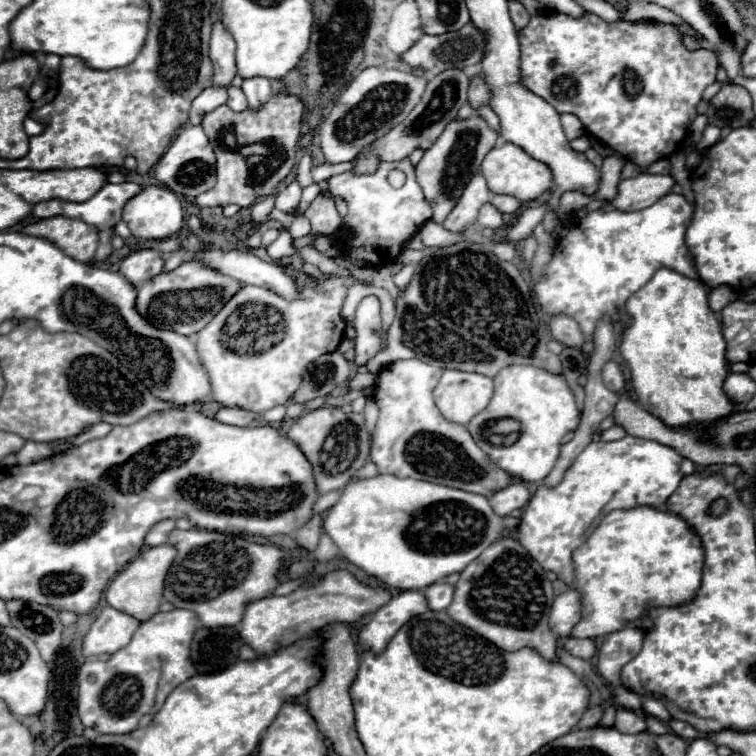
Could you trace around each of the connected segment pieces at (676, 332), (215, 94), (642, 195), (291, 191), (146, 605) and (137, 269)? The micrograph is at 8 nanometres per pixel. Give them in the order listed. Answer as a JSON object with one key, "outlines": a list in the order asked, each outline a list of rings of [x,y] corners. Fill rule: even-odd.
{"outlines":[[[[660,268],[636,294],[632,294],[632,298],[628,298],[626,310],[632,322],[622,332],[620,354],[630,370],[631,386],[638,394],[638,404],[644,410],[656,414],[662,422],[668,422],[668,426],[686,426],[688,422],[706,426],[716,418],[732,414],[734,406],[722,390],[728,374],[726,342],[720,320],[708,306],[708,290],[704,282],[686,278],[670,268]]],[[[206,88],[202,90],[194,102],[192,102],[192,108],[190,108],[190,124],[200,124],[204,114],[216,110],[218,106],[226,104],[226,88]]],[[[640,174],[636,178],[620,180],[618,194],[612,200],[616,210],[634,212],[652,206],[662,196],[666,196],[674,186],[672,176],[656,176],[656,174]]],[[[294,180],[288,188],[286,188],[286,212],[290,212],[292,210],[292,206],[298,206],[298,202],[300,202],[300,194],[302,194],[302,188],[298,186],[298,182]]],[[[156,546],[144,550],[136,560],[132,560],[120,574],[114,576],[114,580],[106,588],[106,602],[114,610],[120,610],[138,622],[150,620],[162,602],[162,590],[164,590],[164,578],[166,572],[176,558],[176,550],[172,546]]],[[[136,250],[120,260],[120,274],[132,284],[140,286],[148,278],[154,278],[164,268],[164,258],[158,250]]]]}

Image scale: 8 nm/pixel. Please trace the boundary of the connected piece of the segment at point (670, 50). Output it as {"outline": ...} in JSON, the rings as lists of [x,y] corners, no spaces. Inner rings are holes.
{"outline":[[[546,12],[546,14],[538,14],[538,16],[530,18],[530,24],[520,32],[518,38],[520,38],[520,82],[524,84],[524,88],[534,92],[536,96],[544,98],[560,114],[568,112],[568,114],[578,116],[582,126],[588,130],[588,134],[592,134],[596,140],[604,142],[606,146],[610,146],[612,150],[616,150],[618,154],[622,154],[624,158],[628,158],[630,162],[634,162],[640,168],[646,168],[660,158],[672,156],[676,150],[682,148],[682,144],[688,136],[688,128],[694,122],[694,118],[698,116],[696,108],[698,108],[698,102],[702,100],[702,92],[706,90],[706,86],[716,82],[716,70],[718,70],[716,54],[710,50],[704,50],[704,48],[696,50],[696,52],[686,50],[680,42],[680,30],[676,26],[670,26],[670,24],[650,26],[650,24],[642,24],[642,22],[634,24],[634,22],[626,22],[626,20],[618,20],[614,24],[608,24],[590,12],[586,12],[582,18],[572,18],[572,16],[558,14],[558,12],[554,12],[554,14]]]}

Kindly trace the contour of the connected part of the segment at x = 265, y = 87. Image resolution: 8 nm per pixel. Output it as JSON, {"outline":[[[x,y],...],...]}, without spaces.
{"outline":[[[268,78],[244,80],[242,90],[248,98],[248,108],[250,110],[260,110],[260,106],[264,106],[264,102],[268,102],[268,98],[272,96],[272,86],[270,86]]]}

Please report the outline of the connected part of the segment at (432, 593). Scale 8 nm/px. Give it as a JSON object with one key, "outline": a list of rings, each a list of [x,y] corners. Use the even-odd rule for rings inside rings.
{"outline":[[[434,582],[424,590],[430,610],[446,610],[452,602],[452,594],[454,594],[454,586],[446,582]]]}

